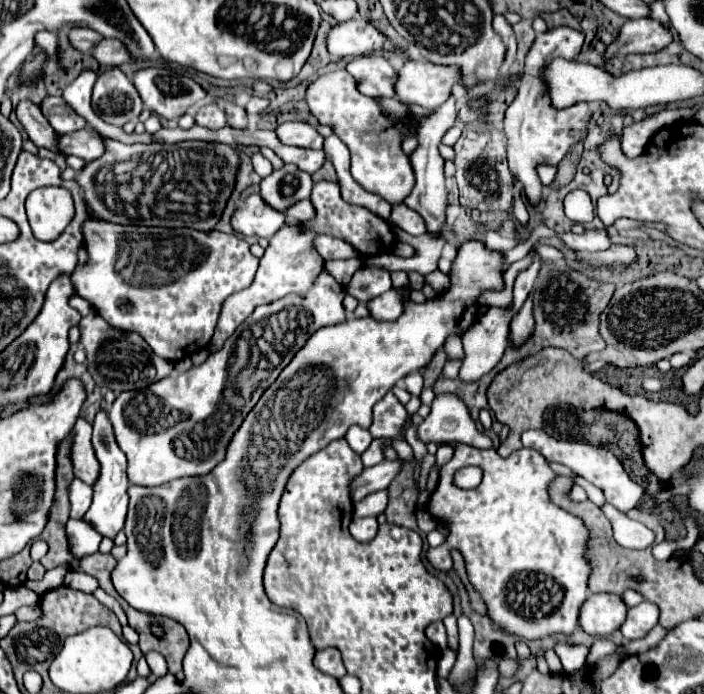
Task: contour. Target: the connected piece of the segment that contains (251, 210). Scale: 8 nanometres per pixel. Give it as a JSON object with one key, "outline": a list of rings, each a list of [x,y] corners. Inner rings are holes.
{"outline":[[[248,195],[244,207],[232,213],[230,223],[234,231],[246,237],[254,235],[254,237],[270,239],[284,225],[284,215],[274,211],[270,205],[266,205],[260,195]]]}

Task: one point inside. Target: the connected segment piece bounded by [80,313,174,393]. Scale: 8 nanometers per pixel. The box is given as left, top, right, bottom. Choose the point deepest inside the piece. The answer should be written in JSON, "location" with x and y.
{"location":[123,360]}

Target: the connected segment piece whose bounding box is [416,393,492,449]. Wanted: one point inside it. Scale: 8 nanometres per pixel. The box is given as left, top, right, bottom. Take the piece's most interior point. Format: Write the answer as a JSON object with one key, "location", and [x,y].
{"location":[449,420]}

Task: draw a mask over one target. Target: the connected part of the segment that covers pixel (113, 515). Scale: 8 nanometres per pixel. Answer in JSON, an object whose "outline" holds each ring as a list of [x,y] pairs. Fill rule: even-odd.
{"outline":[[[100,411],[96,415],[94,421],[94,433],[92,433],[92,445],[96,451],[96,457],[100,461],[100,477],[94,483],[94,501],[92,507],[86,511],[86,515],[82,517],[86,523],[90,523],[100,535],[114,539],[118,535],[118,531],[122,531],[124,527],[124,519],[126,519],[126,509],[128,509],[128,477],[126,477],[126,455],[120,451],[116,439],[114,439],[114,431],[112,431],[112,423],[108,421],[108,415],[104,411]]]}

